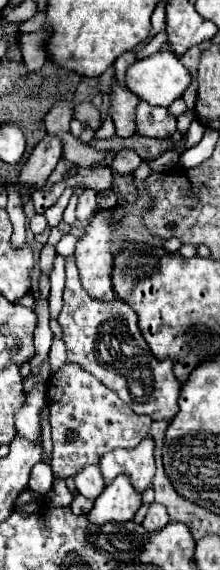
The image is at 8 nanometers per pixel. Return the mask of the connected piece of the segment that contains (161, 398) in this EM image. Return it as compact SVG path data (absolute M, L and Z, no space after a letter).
M75 254L65 258L65 292L63 310L59 314L59 326L63 330L63 342L67 348L67 362L77 362L91 372L107 388L115 390L137 414L147 414L153 420L171 420L177 414L179 380L173 374L169 360L159 362L139 330L137 312L123 300L97 300L83 288Z

